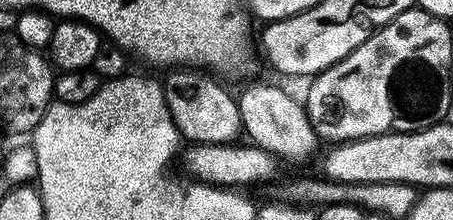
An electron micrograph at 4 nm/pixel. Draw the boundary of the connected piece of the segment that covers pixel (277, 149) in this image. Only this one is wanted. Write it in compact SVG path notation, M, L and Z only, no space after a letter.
M252 85L244 94L238 97L241 109L241 123L243 132L248 135L255 148L271 154L272 157L284 161L308 161L316 153L316 148L321 147L322 141L316 133L316 128L308 117L308 110L300 101L296 102L284 89L276 85Z

